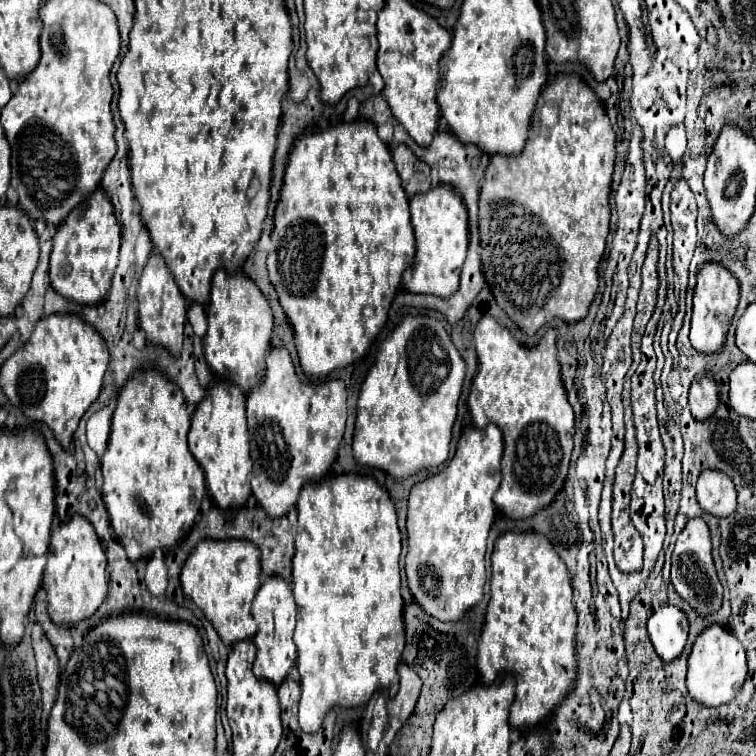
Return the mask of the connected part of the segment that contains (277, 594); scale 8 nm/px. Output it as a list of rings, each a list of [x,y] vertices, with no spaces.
[[[277,574],[265,578],[265,582],[261,584],[261,588],[257,590],[255,600],[253,600],[251,612],[253,612],[253,618],[257,622],[257,634],[253,638],[253,642],[257,646],[253,674],[269,680],[275,686],[279,686],[283,682],[283,678],[289,674],[289,668],[297,660],[297,646],[293,642],[293,630],[295,630],[299,610],[295,608],[293,600],[295,598],[293,598],[293,590],[291,590],[289,582]]]

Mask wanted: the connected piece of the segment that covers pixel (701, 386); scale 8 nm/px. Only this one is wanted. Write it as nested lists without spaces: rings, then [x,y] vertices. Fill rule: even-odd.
[[[699,374],[689,388],[689,410],[697,422],[707,422],[719,406],[719,390],[711,374]]]

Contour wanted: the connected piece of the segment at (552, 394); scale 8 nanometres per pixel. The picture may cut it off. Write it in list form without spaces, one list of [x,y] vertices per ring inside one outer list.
[[[485,316],[477,322],[475,328],[475,350],[479,360],[477,376],[473,378],[471,392],[469,392],[469,410],[473,416],[475,426],[485,426],[495,422],[503,432],[505,440],[505,454],[503,454],[503,480],[499,490],[493,496],[495,506],[505,512],[509,518],[529,518],[541,508],[545,508],[555,494],[563,488],[569,458],[573,450],[573,410],[567,402],[567,392],[561,382],[561,362],[557,358],[557,332],[549,328],[547,334],[541,338],[537,346],[523,346],[519,344],[513,334],[499,324],[493,316]]]

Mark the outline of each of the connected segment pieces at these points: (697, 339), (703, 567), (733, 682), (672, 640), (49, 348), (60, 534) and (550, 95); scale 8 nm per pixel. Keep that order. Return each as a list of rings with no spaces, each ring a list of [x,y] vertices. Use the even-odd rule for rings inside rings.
[[[713,262],[705,264],[705,268],[701,268],[701,272],[699,272],[695,298],[693,298],[693,320],[691,320],[689,338],[691,338],[691,346],[695,348],[695,352],[707,354],[707,356],[715,356],[715,354],[723,352],[727,332],[729,332],[731,320],[737,310],[737,302],[739,302],[739,284],[729,274],[729,270],[713,264]]]
[[[701,518],[689,520],[683,532],[677,538],[675,550],[673,550],[673,564],[671,564],[671,584],[675,592],[691,602],[691,608],[697,616],[711,616],[721,608],[721,594],[723,586],[715,574],[713,558],[711,558],[711,538],[709,528]]]
[[[721,626],[707,628],[695,642],[689,656],[689,672],[687,672],[687,690],[695,702],[705,708],[719,708],[721,704],[729,704],[735,694],[741,690],[747,678],[747,662],[745,650],[739,640]]]
[[[671,604],[657,608],[647,620],[647,630],[655,652],[665,664],[679,658],[689,634],[687,618],[679,608]]]
[[[65,312],[41,318],[27,344],[1,368],[1,388],[31,420],[49,424],[63,448],[71,446],[73,434],[87,408],[99,396],[109,352],[103,338],[81,316]]]
[[[73,516],[51,532],[47,566],[43,574],[43,588],[47,592],[49,616],[53,622],[69,626],[89,618],[107,596],[105,550],[87,518]]]
[[[553,78],[543,86],[543,98],[539,98],[531,126],[529,126],[529,138],[523,152],[515,156],[503,156],[493,154],[485,172],[485,180],[479,194],[479,234],[481,234],[481,260],[483,260],[483,274],[487,278],[487,284],[497,300],[497,304],[503,308],[503,312],[529,336],[533,336],[543,324],[547,324],[553,318],[563,318],[565,322],[579,322],[587,316],[589,304],[597,292],[597,264],[605,252],[607,234],[609,234],[609,194],[611,194],[611,176],[615,166],[615,134],[609,124],[609,118],[605,114],[603,104],[595,96],[595,92],[589,88],[589,84],[583,78]],[[555,102],[559,106],[559,122],[553,128],[543,128],[537,114],[543,104]]]

